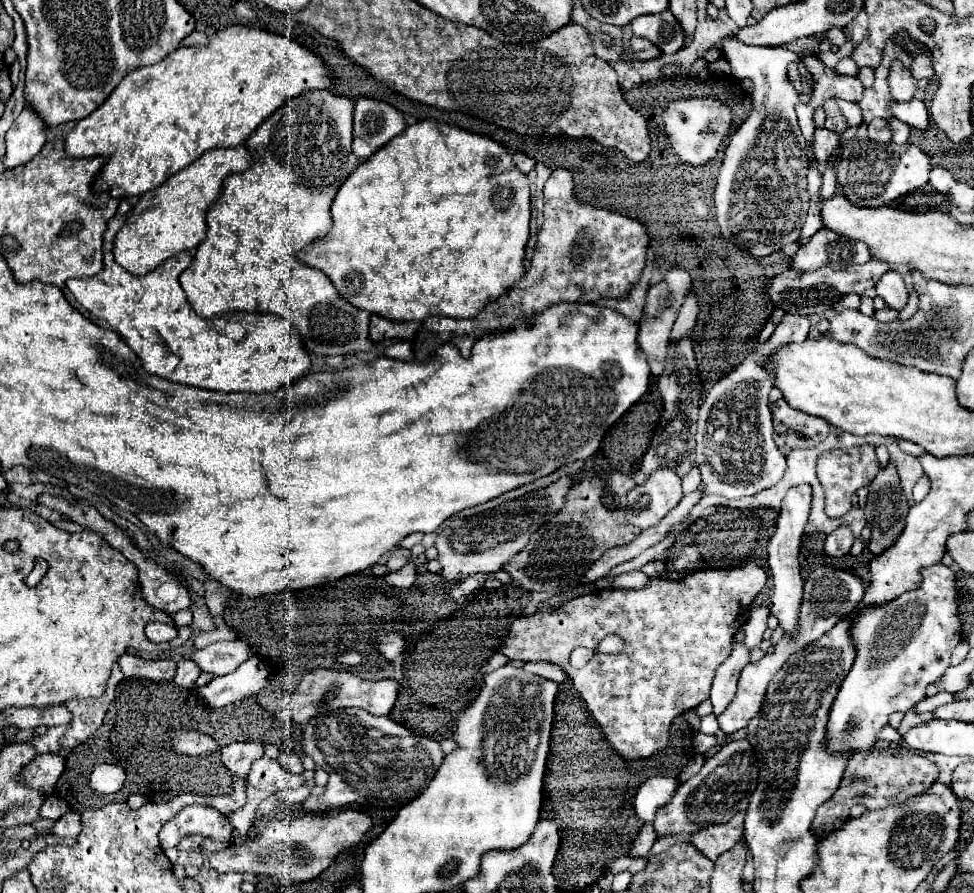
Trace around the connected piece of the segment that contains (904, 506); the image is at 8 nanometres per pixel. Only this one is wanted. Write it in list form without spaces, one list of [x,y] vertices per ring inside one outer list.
[[[890,463],[870,483],[870,493],[868,493],[868,501],[866,501],[866,519],[868,519],[868,523],[872,527],[872,537],[868,541],[868,549],[872,553],[876,553],[876,555],[884,553],[900,537],[900,533],[904,531],[904,521],[906,521],[908,509],[910,507],[908,507],[908,501],[906,501],[906,497],[902,493],[898,473],[896,473],[894,465]]]

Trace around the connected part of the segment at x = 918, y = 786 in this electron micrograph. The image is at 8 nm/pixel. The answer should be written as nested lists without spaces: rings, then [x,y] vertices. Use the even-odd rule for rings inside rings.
[[[878,741],[878,747],[848,761],[838,791],[824,805],[818,807],[818,813],[814,817],[814,835],[820,839],[830,831],[840,829],[848,821],[850,809],[856,803],[866,805],[866,809],[884,809],[890,805],[898,805],[912,795],[924,793],[936,781],[936,777],[938,767],[930,763],[924,755],[896,743]]]

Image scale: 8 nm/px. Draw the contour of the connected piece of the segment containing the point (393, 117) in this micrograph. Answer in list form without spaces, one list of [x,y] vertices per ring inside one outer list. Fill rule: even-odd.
[[[358,99],[354,107],[352,151],[356,157],[368,159],[404,129],[404,115],[392,105],[376,99]]]

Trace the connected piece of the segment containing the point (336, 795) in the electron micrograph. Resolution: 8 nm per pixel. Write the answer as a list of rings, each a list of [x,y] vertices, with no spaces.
[[[336,709],[312,717],[302,729],[300,743],[304,753],[316,761],[316,767],[330,775],[326,791],[316,797],[316,809],[322,811],[352,803],[402,807],[430,785],[444,761],[438,741],[412,735],[390,717],[374,717],[364,709]]]

